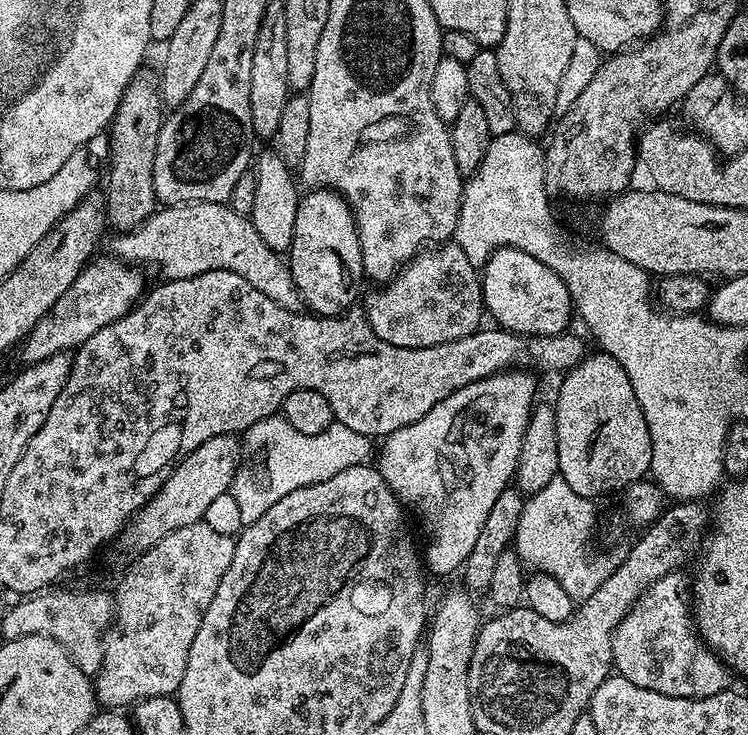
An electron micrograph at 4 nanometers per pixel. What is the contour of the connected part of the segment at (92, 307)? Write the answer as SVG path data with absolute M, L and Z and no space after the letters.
M105 254L101 260L93 259L80 271L78 278L74 278L70 290L66 290L66 294L62 294L62 298L58 298L58 302L54 302L54 306L50 306L50 310L38 321L34 330L30 330L30 334L24 337L18 348L21 365L37 364L42 358L48 358L50 354L75 350L81 344L85 344L91 336L98 334L98 330L102 330L102 326L131 312L140 303L146 291L143 275L145 276L145 273L139 267L126 264L123 260L117 260L108 254Z

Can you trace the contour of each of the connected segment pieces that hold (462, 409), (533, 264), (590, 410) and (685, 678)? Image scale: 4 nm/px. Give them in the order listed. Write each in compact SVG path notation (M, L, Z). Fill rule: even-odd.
M528 370L495 372L493 376L487 376L478 382L470 382L470 386L462 386L462 390L454 390L454 394L450 394L450 398L438 402L438 406L434 406L434 410L430 410L430 414L418 418L418 422L410 422L410 426L402 426L402 430L394 430L389 436L383 437L384 449L381 452L379 449L378 452L380 473L393 494L400 499L401 505L411 515L413 512L418 519L424 520L424 532L428 535L428 541L422 544L422 560L429 573L437 572L440 576L448 576L451 572L459 573L463 569L466 558L470 558L470 550L474 550L474 541L478 539L478 533L482 530L482 525L486 523L486 518L490 515L490 510L494 507L498 494L502 494L502 490L506 490L513 483L518 462L518 450L522 450L522 434L526 434L526 422L530 420L530 414L534 407L532 395L536 392L535 378L537 379Z
M499 248L482 267L480 290L484 293L484 311L493 316L499 327L508 332L516 332L519 336L557 336L559 332L569 331L568 323L574 320L574 309L570 290L562 278L546 262L538 262L530 254L517 248Z
M603 350L585 355L583 360L563 373L560 393L554 399L556 421L558 422L558 462L560 475L570 486L570 490L589 498L604 496L607 492L619 493L635 480L643 480L649 475L652 467L652 451L650 450L650 430L646 426L646 418L642 414L642 406L638 406L638 398L634 398L634 386L630 386L630 378L626 378L626 370L614 357Z
M677 570L658 578L636 599L634 606L618 622L612 635L612 667L626 682L642 686L642 690L654 690L654 694L666 694L670 698L710 698L710 694L729 691L730 669L696 631L690 607L690 580Z

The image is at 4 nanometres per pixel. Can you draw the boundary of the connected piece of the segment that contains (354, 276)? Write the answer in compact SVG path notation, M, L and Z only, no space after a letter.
M317 188L301 195L298 218L294 218L294 238L286 256L300 299L309 313L339 316L357 303L356 287L365 279L362 246L352 208L339 192Z

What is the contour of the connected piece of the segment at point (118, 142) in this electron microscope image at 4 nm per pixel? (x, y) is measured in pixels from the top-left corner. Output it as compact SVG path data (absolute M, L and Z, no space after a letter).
M142 66L126 86L118 110L108 128L110 134L110 164L106 176L105 219L117 233L130 232L144 223L156 210L153 188L154 157L158 134L164 117L157 73Z

